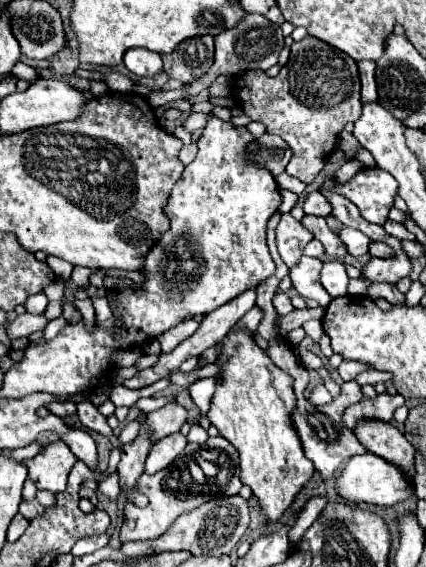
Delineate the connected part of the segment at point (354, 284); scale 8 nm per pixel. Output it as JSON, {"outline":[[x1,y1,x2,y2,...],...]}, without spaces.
{"outline":[[350,279,348,284,348,294,354,295,356,297,361,297,362,295,366,295,366,291,368,287,371,285,368,279]]}

